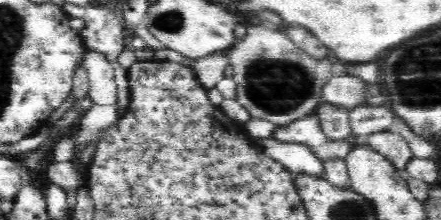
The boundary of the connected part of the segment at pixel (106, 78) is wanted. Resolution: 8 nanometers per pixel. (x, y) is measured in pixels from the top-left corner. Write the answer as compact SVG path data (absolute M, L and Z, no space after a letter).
M86 48L82 67L89 82L88 97L93 106L115 105L117 102L116 72L112 61L95 48Z

